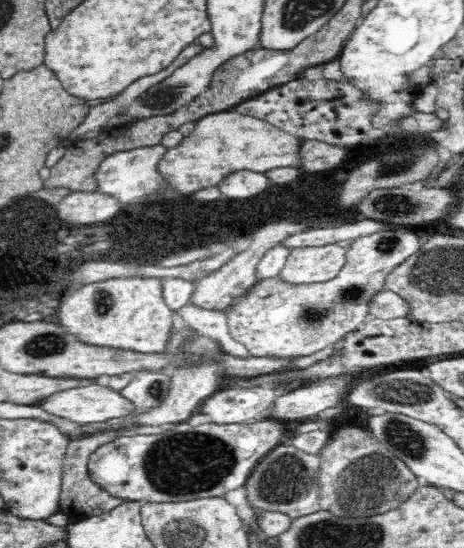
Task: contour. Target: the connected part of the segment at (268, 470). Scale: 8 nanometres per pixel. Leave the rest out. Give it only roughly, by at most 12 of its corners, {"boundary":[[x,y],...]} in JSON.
{"boundary":[[280,443],[247,479],[247,504],[293,519],[322,509],[322,458]]}

